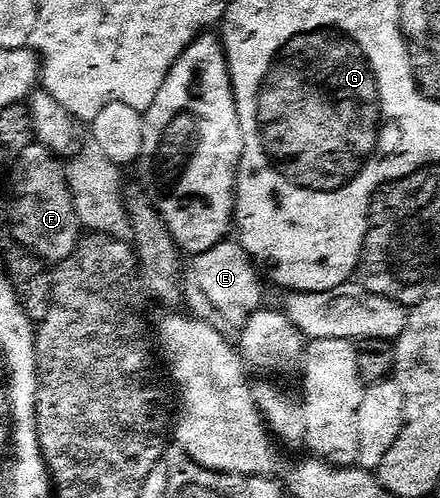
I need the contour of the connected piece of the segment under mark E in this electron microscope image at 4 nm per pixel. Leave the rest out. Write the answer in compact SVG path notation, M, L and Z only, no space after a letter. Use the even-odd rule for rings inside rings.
M225 241L214 245L214 249L195 256L191 263L201 293L212 302L213 309L222 318L229 319L230 322L236 323L236 325L243 325L254 312L265 306L265 284L262 282L257 268L239 242ZM259 278L262 284L260 284Z

